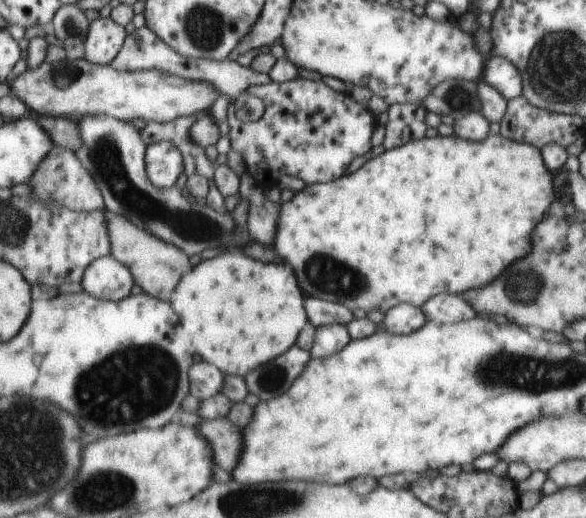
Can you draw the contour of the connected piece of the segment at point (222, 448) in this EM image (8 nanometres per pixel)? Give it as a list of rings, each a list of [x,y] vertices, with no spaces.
[[[224,418],[202,419],[195,425],[195,430],[205,434],[205,438],[209,438],[215,454],[213,462],[219,468],[225,468],[227,472],[231,472],[237,466],[241,448],[243,448],[243,436],[237,430],[237,426],[233,426],[232,422]]]

